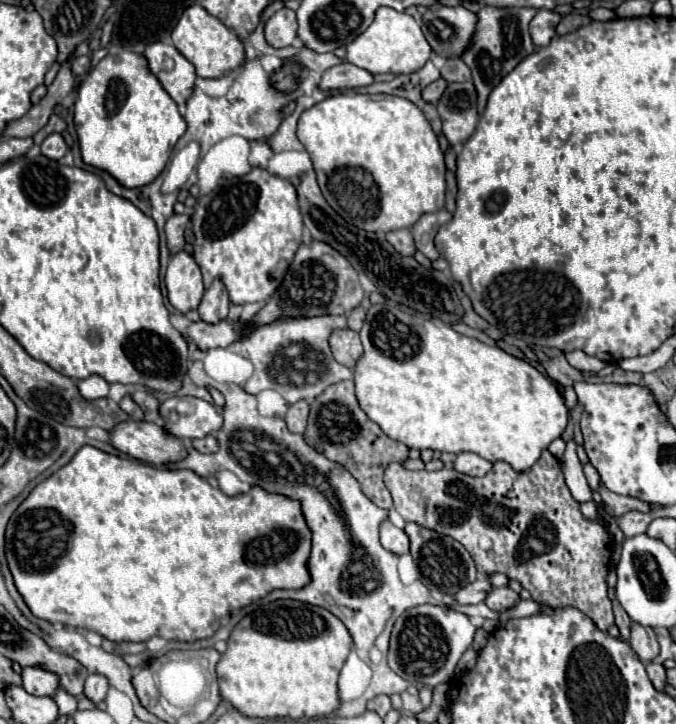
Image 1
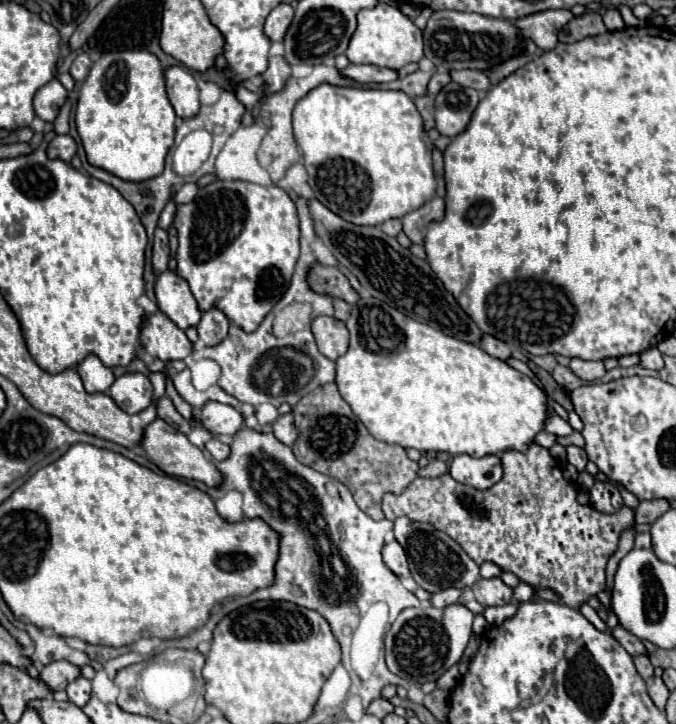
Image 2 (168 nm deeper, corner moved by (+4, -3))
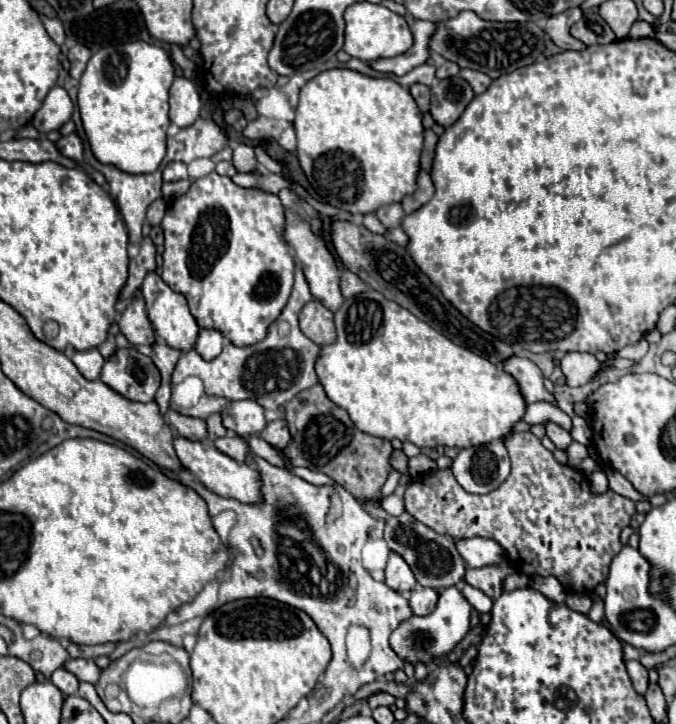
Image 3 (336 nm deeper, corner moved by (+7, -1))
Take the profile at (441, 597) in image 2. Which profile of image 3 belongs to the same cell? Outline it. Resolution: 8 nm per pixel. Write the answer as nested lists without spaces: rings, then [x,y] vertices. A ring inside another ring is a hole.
[[[422,587],[420,591],[412,591],[408,603],[410,603],[414,615],[428,615],[434,611],[434,607],[438,603],[438,591],[432,587]]]

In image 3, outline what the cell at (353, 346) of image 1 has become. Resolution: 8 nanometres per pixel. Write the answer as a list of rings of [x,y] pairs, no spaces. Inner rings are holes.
[[[310,301],[300,313],[300,329],[302,333],[314,341],[316,345],[324,347],[336,341],[336,329],[334,329],[334,313],[328,311],[322,303]]]

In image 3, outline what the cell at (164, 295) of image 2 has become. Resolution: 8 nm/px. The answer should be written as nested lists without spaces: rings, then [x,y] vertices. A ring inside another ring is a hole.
[[[148,273],[144,283],[142,283],[142,295],[144,295],[144,301],[146,301],[146,311],[148,311],[148,317],[154,325],[154,331],[158,333],[158,337],[162,337],[170,347],[176,347],[176,349],[192,349],[194,347],[194,341],[198,337],[198,323],[196,319],[192,317],[190,309],[188,309],[188,303],[186,303],[186,297],[178,291],[172,291],[158,273]]]

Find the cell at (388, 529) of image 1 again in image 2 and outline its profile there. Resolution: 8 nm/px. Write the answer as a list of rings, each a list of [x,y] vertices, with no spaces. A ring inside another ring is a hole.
[[[391,541],[383,547],[383,561],[397,577],[409,577],[407,557],[405,557],[403,547],[397,541]]]

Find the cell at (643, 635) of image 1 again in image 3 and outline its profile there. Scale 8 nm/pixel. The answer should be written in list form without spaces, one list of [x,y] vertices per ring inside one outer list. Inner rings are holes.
[[[626,661],[626,669],[628,669],[628,675],[634,683],[634,689],[640,695],[644,695],[646,687],[648,687],[648,669],[640,661]]]

